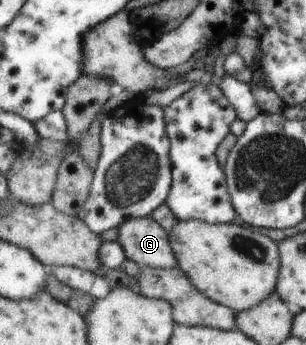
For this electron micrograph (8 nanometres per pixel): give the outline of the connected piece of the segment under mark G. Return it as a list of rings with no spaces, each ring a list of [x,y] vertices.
[[[152,217],[131,218],[123,222],[118,228],[117,241],[121,242],[127,259],[140,267],[163,270],[179,267],[170,232]]]

